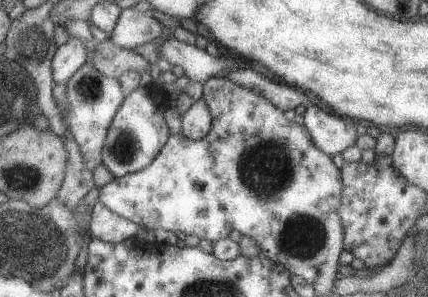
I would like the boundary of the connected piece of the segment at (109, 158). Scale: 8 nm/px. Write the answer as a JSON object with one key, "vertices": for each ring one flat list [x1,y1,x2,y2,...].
{"vertices":[[156,83,145,87,139,85,125,96,124,103,110,124,102,152,102,163,116,179,148,167,160,153,170,137,170,129,164,118,164,111,170,101,169,93]]}

